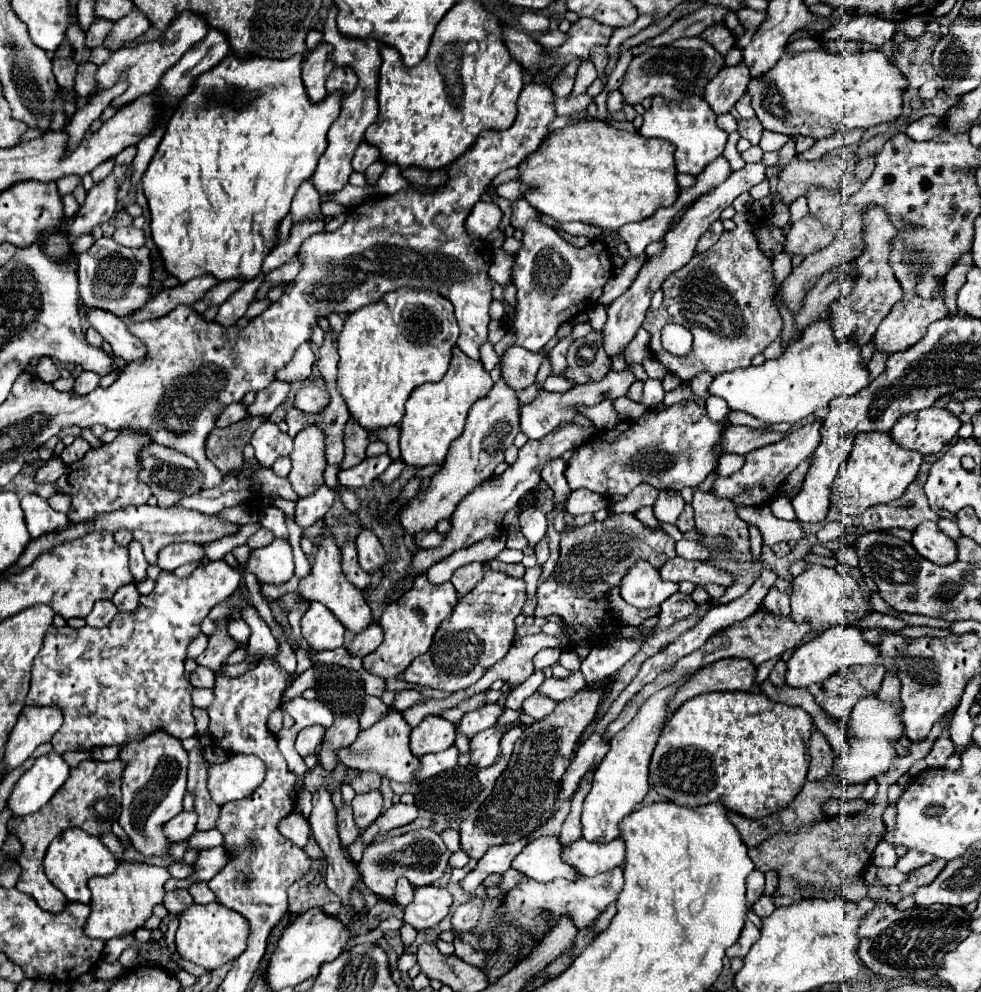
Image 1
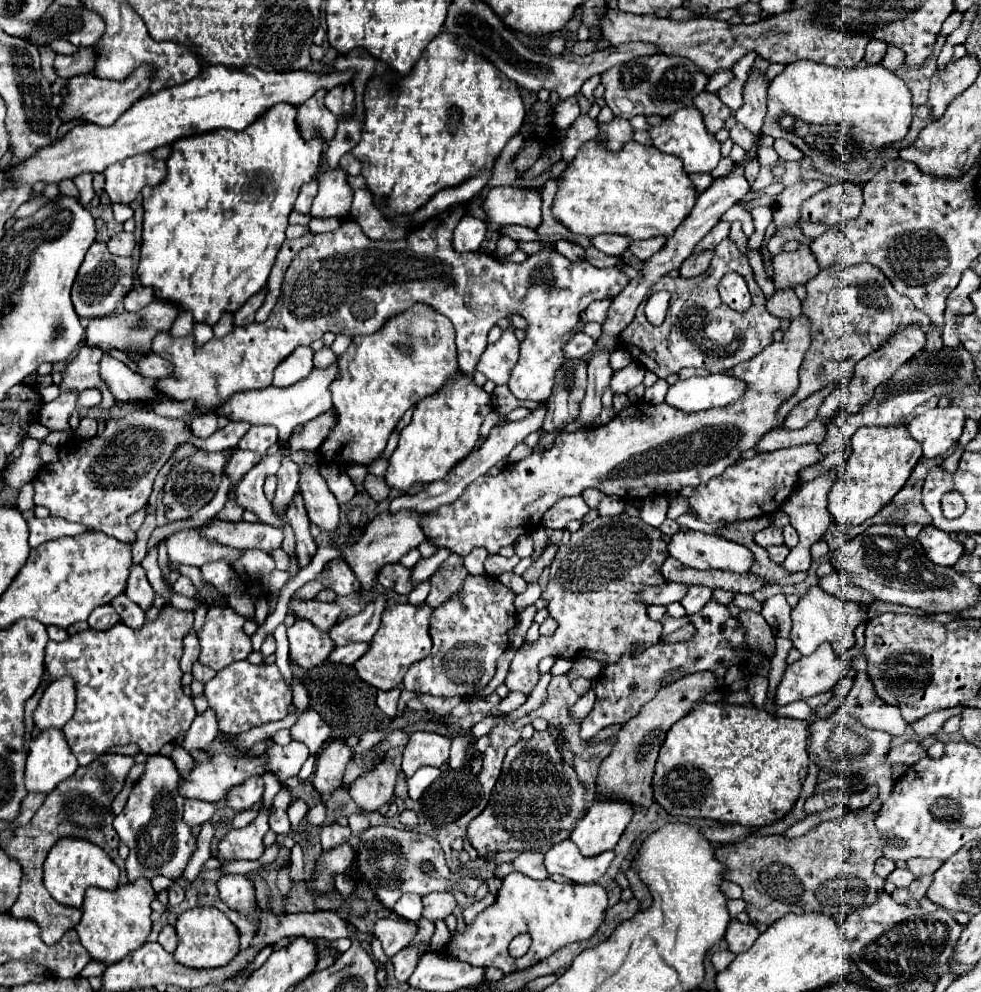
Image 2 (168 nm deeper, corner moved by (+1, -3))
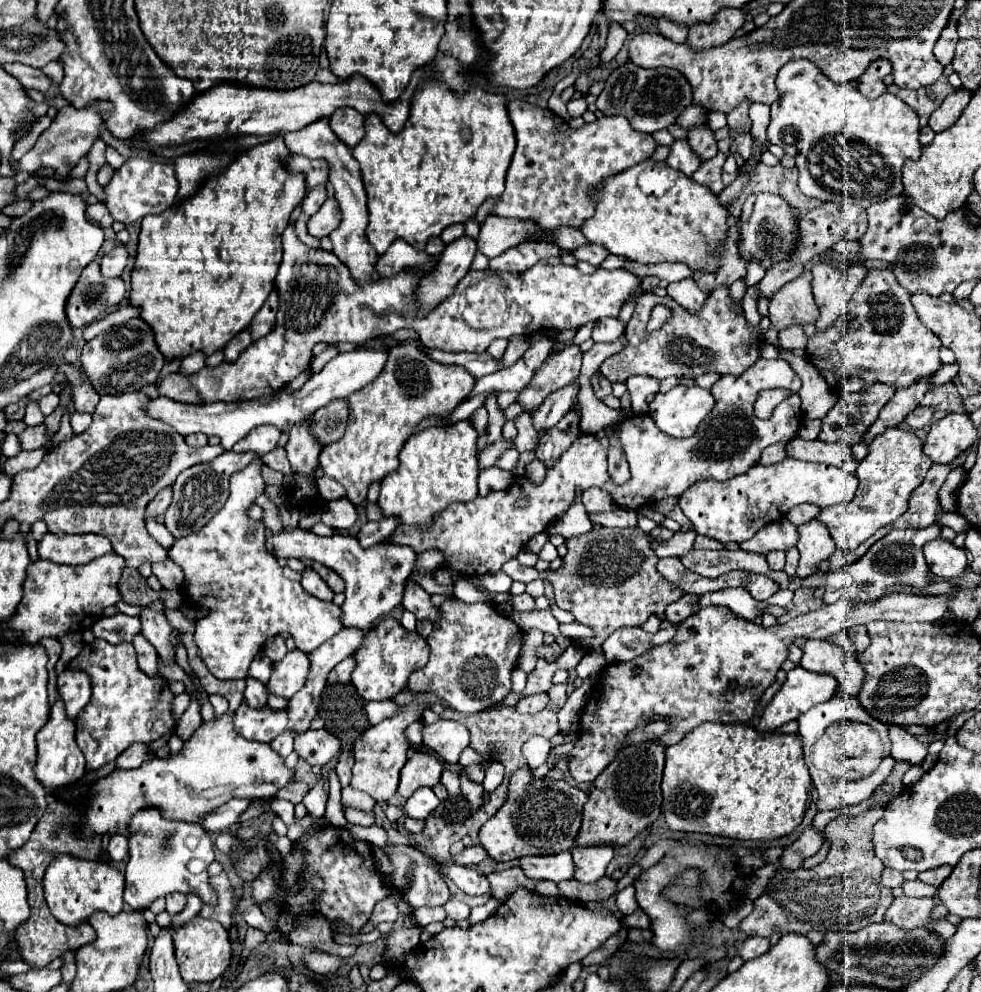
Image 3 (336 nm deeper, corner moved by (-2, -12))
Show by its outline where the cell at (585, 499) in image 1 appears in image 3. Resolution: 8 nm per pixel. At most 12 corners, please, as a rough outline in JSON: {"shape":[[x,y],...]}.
{"shape":[[590,488],[582,492],[588,512],[606,512],[616,508],[606,490]]}

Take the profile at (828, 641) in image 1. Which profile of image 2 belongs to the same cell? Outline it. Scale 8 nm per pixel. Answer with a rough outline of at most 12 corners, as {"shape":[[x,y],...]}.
{"shape":[[833,647],[785,669],[775,703],[825,693],[843,669]]}

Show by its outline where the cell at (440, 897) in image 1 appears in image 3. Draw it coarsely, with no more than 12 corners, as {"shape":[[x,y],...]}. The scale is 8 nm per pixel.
{"shape":[[458,900],[444,904],[446,916],[464,920],[470,908]]}

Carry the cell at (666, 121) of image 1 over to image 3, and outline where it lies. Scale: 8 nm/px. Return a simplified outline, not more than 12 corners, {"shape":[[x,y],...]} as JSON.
{"shape":[[686,138],[674,140],[666,164],[692,176],[702,158]]}

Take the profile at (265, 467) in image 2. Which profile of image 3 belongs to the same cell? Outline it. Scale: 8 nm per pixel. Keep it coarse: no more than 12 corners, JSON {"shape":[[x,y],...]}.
{"shape":[[346,400],[328,404],[314,414],[312,436],[328,446],[344,434]]}

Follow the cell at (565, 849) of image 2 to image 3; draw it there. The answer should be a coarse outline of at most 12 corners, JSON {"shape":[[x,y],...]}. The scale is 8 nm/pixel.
{"shape":[[570,852],[526,856],[520,866],[528,878],[574,880]]}

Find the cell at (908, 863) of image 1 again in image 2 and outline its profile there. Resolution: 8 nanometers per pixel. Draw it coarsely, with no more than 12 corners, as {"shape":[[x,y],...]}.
{"shape":[[909,859],[915,877],[933,875],[941,859]]}

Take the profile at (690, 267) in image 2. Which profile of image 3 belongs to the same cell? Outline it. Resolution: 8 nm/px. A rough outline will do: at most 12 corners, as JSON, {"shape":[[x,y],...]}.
{"shape":[[692,278],[668,284],[668,292],[690,312],[704,304],[708,292]]}

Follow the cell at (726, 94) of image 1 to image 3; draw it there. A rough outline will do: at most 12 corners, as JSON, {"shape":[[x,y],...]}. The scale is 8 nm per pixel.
{"shape":[[708,124],[688,128],[688,142],[702,160],[718,152]]}

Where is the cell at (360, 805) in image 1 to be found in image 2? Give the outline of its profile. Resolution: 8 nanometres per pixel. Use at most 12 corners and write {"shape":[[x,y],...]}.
{"shape":[[381,761],[349,793],[361,811],[377,811],[393,797],[397,769]]}

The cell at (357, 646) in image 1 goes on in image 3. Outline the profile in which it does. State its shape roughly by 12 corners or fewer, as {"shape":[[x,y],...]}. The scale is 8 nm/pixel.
{"shape":[[350,656],[342,660],[328,676],[330,682],[346,684],[356,668]]}

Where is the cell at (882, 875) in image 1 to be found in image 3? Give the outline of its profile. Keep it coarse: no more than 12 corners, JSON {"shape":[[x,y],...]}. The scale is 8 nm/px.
{"shape":[[906,880],[902,890],[906,896],[936,896],[936,888],[920,880]]}

